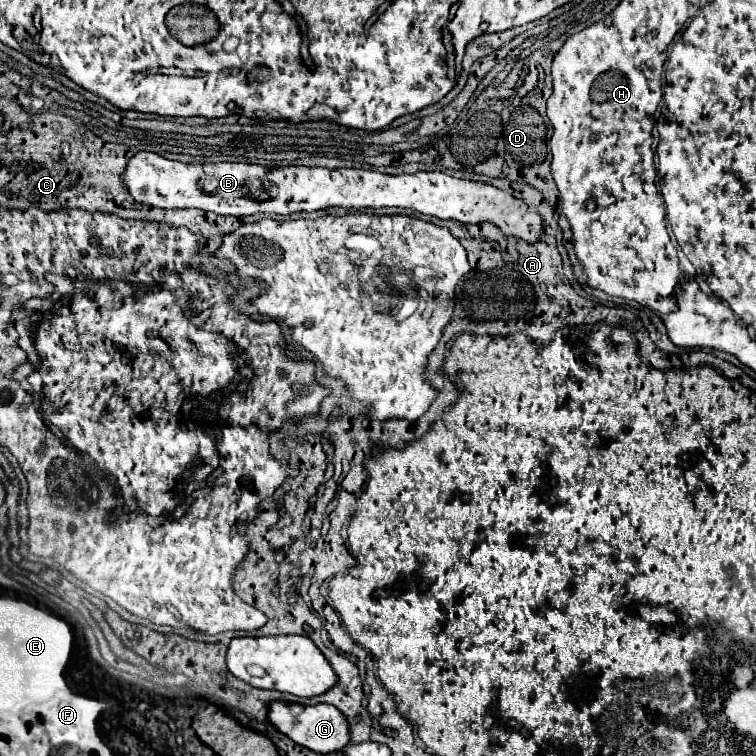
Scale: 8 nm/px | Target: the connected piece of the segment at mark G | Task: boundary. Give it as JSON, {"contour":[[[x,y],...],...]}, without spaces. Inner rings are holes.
{"contour":[[[272,701],[268,705],[268,719],[270,723],[282,731],[284,735],[288,735],[294,743],[312,749],[316,753],[332,753],[332,751],[342,751],[344,745],[350,743],[350,731],[348,731],[348,723],[346,717],[332,705],[326,703],[316,703],[316,705],[304,705],[302,713],[298,717],[292,715],[292,709],[284,703],[284,701]]]}

